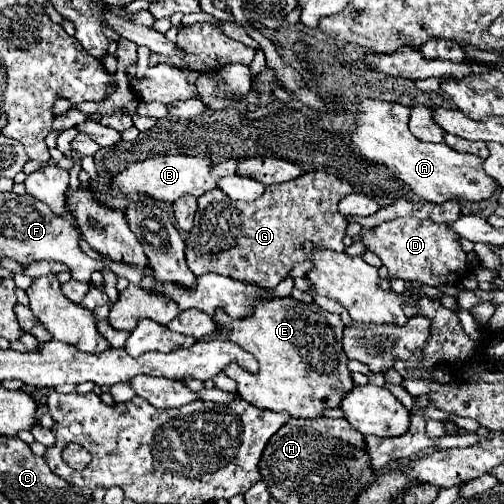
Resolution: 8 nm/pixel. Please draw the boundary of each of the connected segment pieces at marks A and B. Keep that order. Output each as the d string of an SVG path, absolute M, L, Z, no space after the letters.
M363 99L359 105L351 141L359 151L373 163L385 165L391 169L403 183L411 187L413 193L423 197L429 203L443 203L453 197L467 201L483 201L489 199L495 191L497 181L485 175L481 167L481 159L467 153L457 153L445 143L423 143L409 131L411 109L401 103L381 101L381 99Z
M157 155L139 163L133 163L123 173L117 173L113 179L113 187L109 189L113 195L117 193L145 193L159 201L177 201L179 197L193 195L201 197L207 191L217 187L217 177L211 173L213 161L209 157L189 157L189 155Z

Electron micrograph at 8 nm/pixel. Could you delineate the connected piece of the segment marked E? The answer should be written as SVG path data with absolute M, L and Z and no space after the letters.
M271 297L271 299L259 299L259 303L253 307L253 313L243 319L231 319L225 311L215 311L213 313L213 323L219 325L225 333L227 339L241 345L245 351L249 351L257 363L259 371L249 373L245 371L239 363L229 363L223 373L237 381L237 393L241 399L261 407L261 409L271 409L271 411L287 411L291 417L307 417L315 419L321 415L323 409L327 407L339 407L341 395L353 387L353 381L349 377L347 369L347 355L343 353L343 321L339 315L325 311L317 303L303 303L293 297Z

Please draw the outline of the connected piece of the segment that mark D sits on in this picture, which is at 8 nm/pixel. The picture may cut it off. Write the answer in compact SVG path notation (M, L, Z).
M399 217L363 231L361 241L369 251L381 257L383 265L389 269L391 281L403 279L405 283L419 281L423 287L441 287L447 283L459 283L465 277L463 271L469 271L467 253L457 243L457 235L453 235L453 231L445 231L445 227L433 221Z

